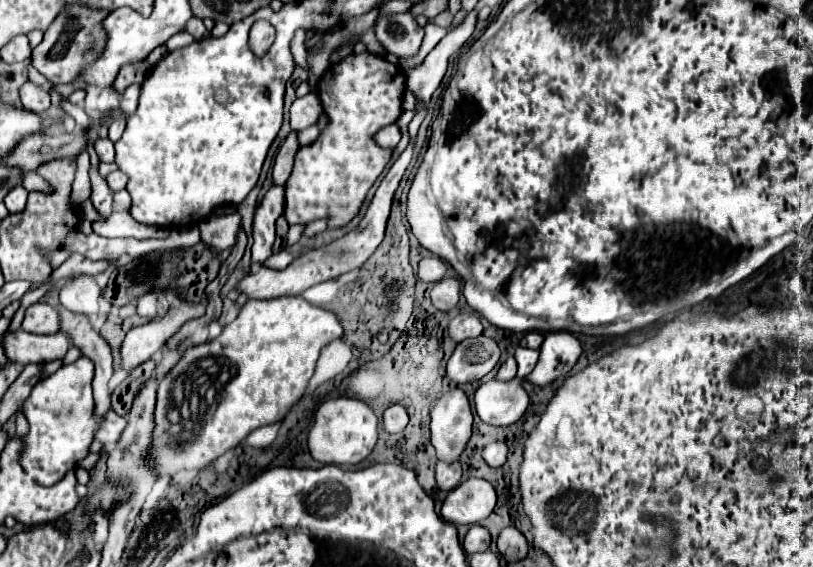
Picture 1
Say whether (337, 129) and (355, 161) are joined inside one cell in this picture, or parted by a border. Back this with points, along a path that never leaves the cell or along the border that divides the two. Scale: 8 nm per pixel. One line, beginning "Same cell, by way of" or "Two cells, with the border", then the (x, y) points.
Same cell, by way of (347, 154)

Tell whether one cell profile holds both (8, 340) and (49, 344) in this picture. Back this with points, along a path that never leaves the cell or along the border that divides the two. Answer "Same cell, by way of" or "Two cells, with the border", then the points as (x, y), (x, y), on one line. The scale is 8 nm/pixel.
Same cell, by way of (25, 342)

